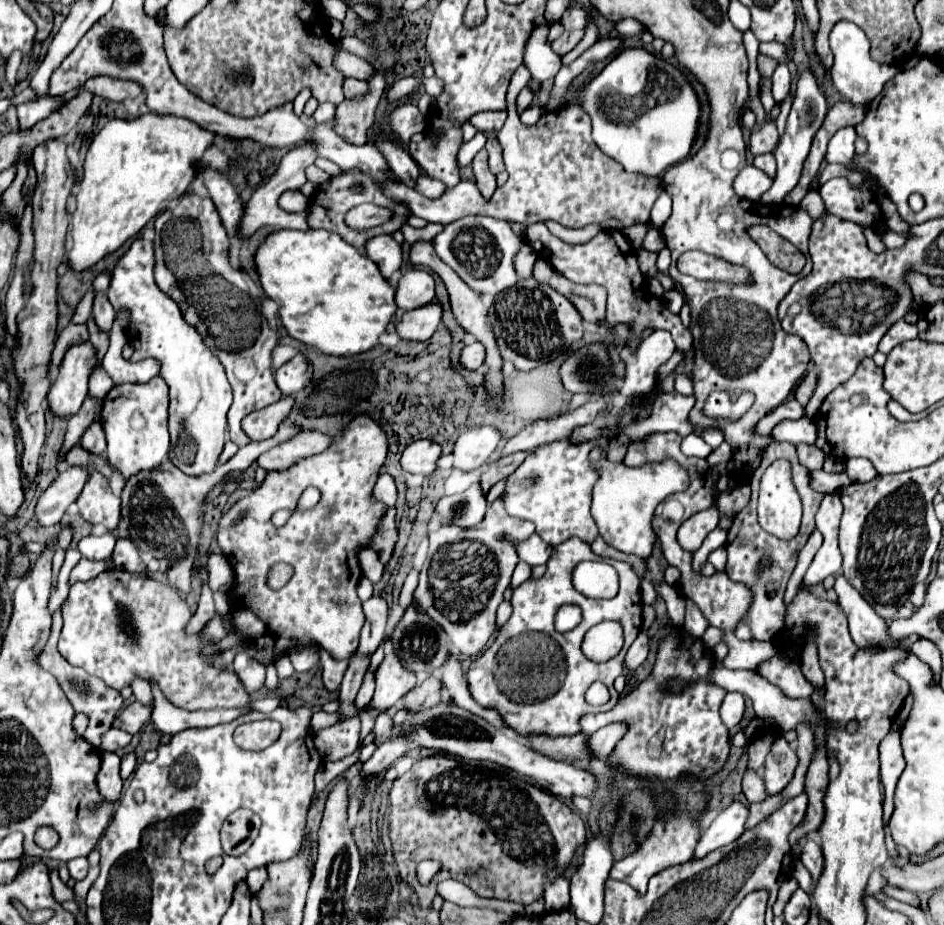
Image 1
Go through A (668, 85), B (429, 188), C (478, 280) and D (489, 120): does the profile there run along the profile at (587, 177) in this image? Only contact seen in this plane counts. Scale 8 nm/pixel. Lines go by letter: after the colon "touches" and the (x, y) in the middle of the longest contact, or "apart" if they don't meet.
A: touches (605, 152)
B: touches (427, 196)
C: touches (479, 214)
D: touches (504, 122)

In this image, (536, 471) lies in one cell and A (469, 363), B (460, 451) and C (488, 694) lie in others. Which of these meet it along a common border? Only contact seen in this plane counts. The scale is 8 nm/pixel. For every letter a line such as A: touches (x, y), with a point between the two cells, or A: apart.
A: apart
B: apart
C: touches (569, 538)

